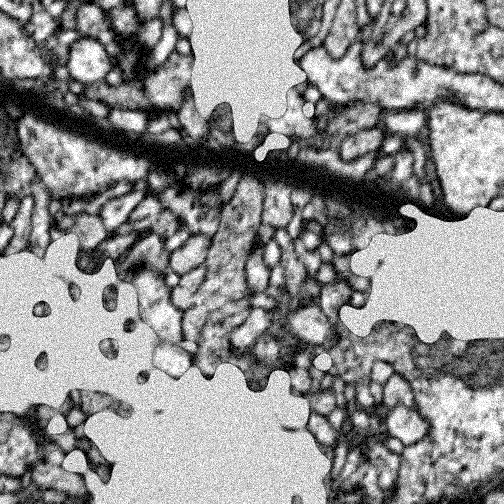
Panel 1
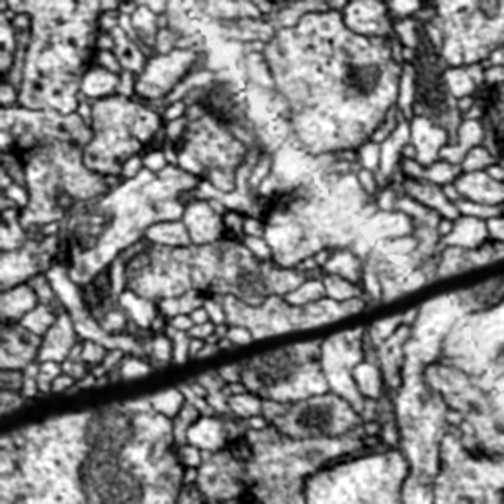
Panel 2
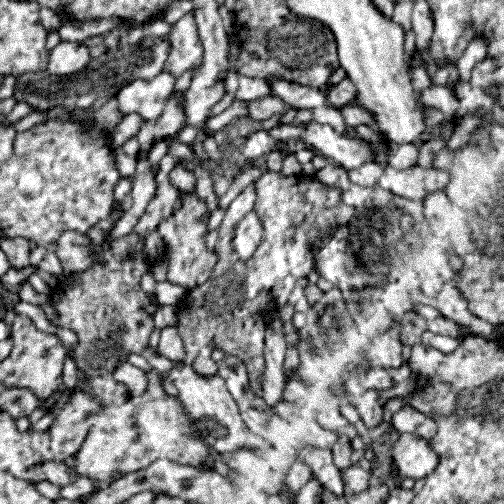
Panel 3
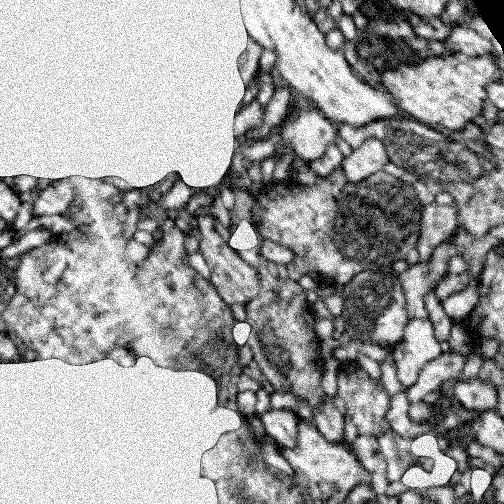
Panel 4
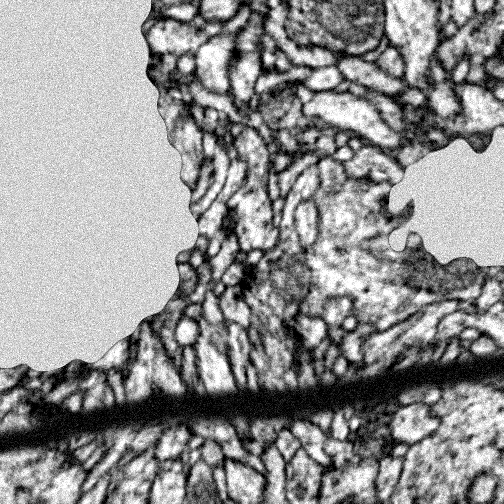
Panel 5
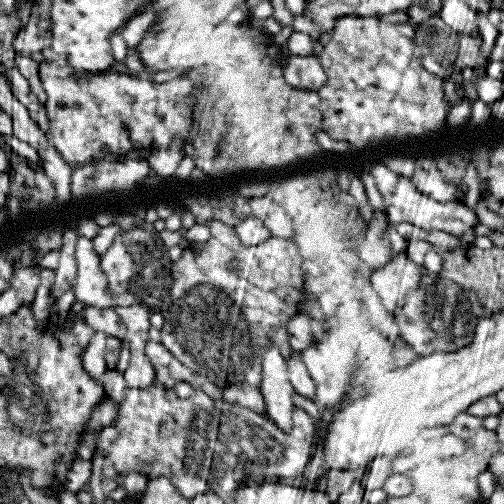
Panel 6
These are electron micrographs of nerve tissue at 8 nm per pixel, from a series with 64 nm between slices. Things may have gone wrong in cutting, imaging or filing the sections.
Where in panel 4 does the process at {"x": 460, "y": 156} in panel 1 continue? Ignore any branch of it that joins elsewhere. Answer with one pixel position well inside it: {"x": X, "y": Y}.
{"x": 440, "y": 96}

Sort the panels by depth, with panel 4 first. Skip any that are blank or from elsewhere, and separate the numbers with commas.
4, 6, 3, 5, 2, 1

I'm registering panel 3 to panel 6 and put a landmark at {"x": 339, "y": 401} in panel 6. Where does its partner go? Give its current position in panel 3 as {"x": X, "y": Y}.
{"x": 380, "y": 143}

